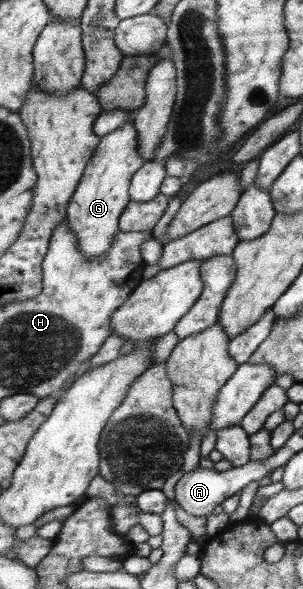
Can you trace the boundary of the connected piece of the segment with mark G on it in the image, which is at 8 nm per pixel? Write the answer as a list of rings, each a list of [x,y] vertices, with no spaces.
[[[133,117],[120,129],[102,137],[97,146],[98,153],[93,153],[94,161],[90,161],[90,165],[86,164],[86,177],[81,177],[82,185],[78,185],[69,205],[69,224],[78,236],[78,249],[86,258],[102,256],[114,244],[120,230],[121,213],[131,200],[129,187],[132,177],[145,164],[137,150],[137,129],[134,128]]]

